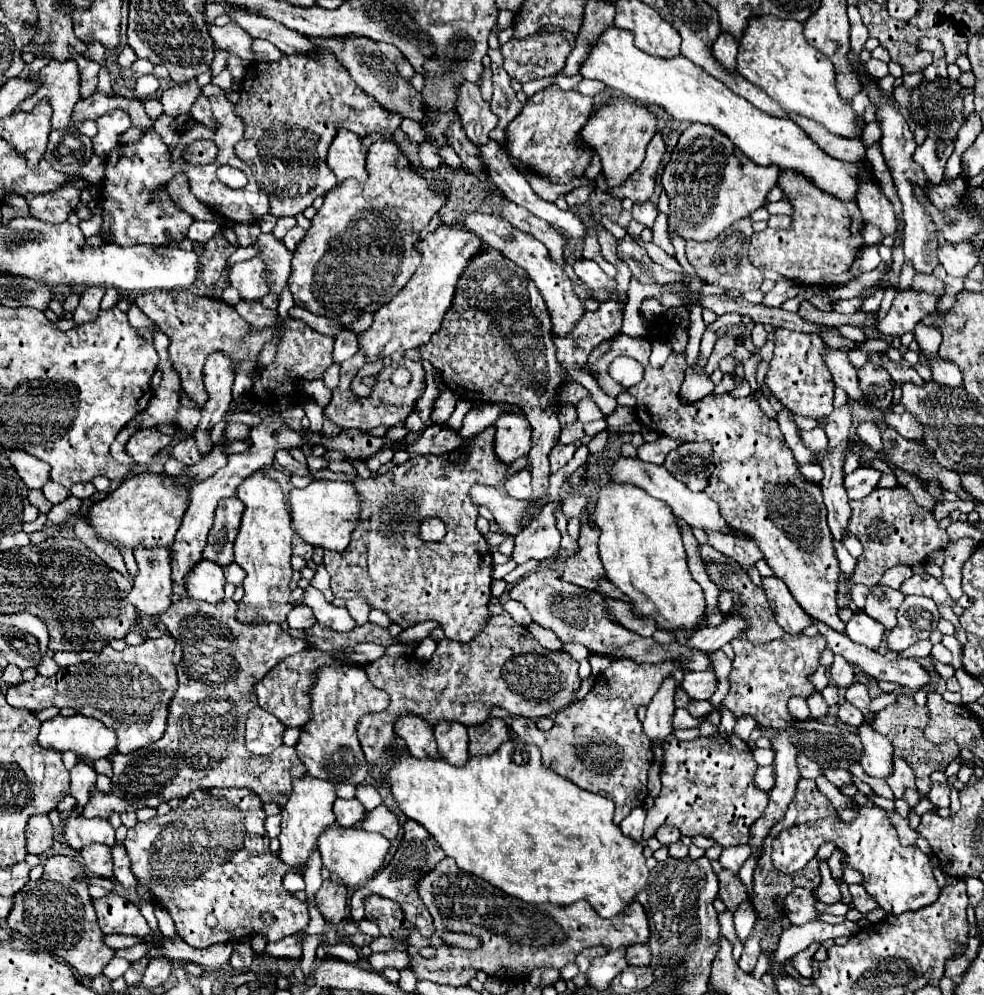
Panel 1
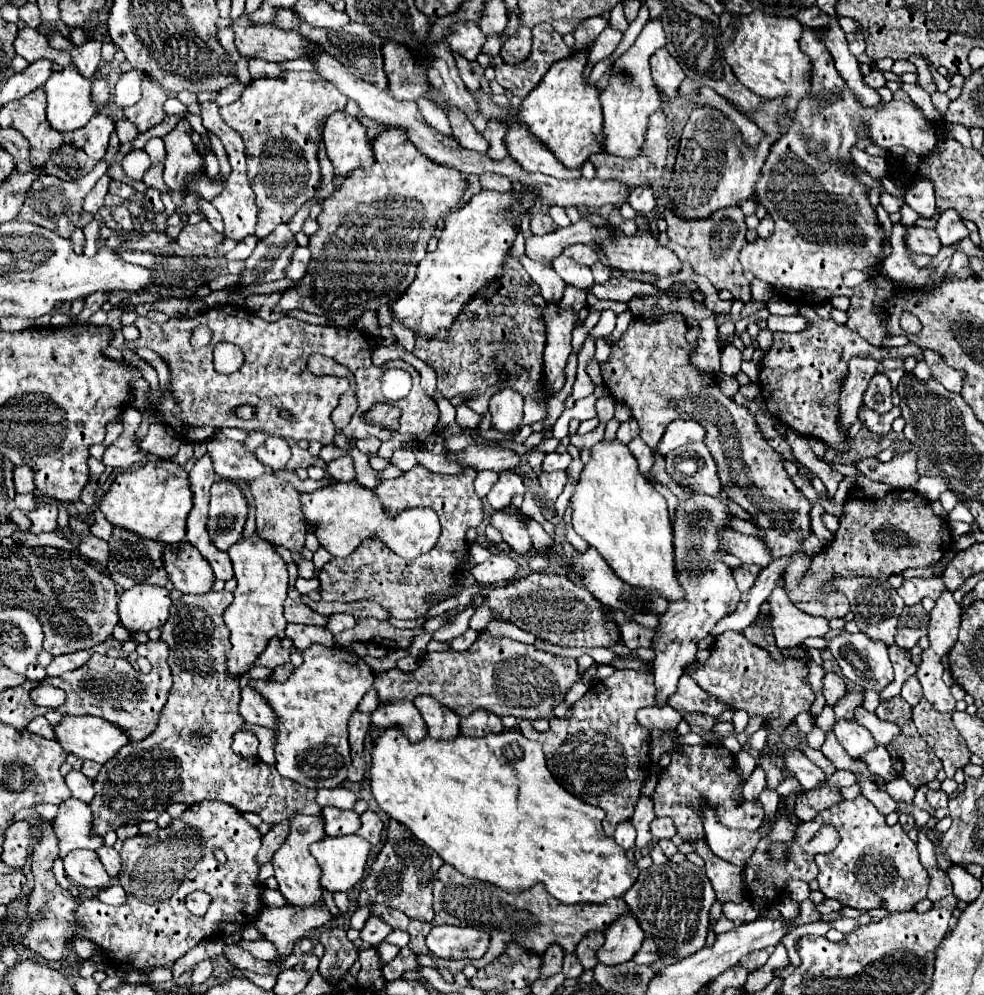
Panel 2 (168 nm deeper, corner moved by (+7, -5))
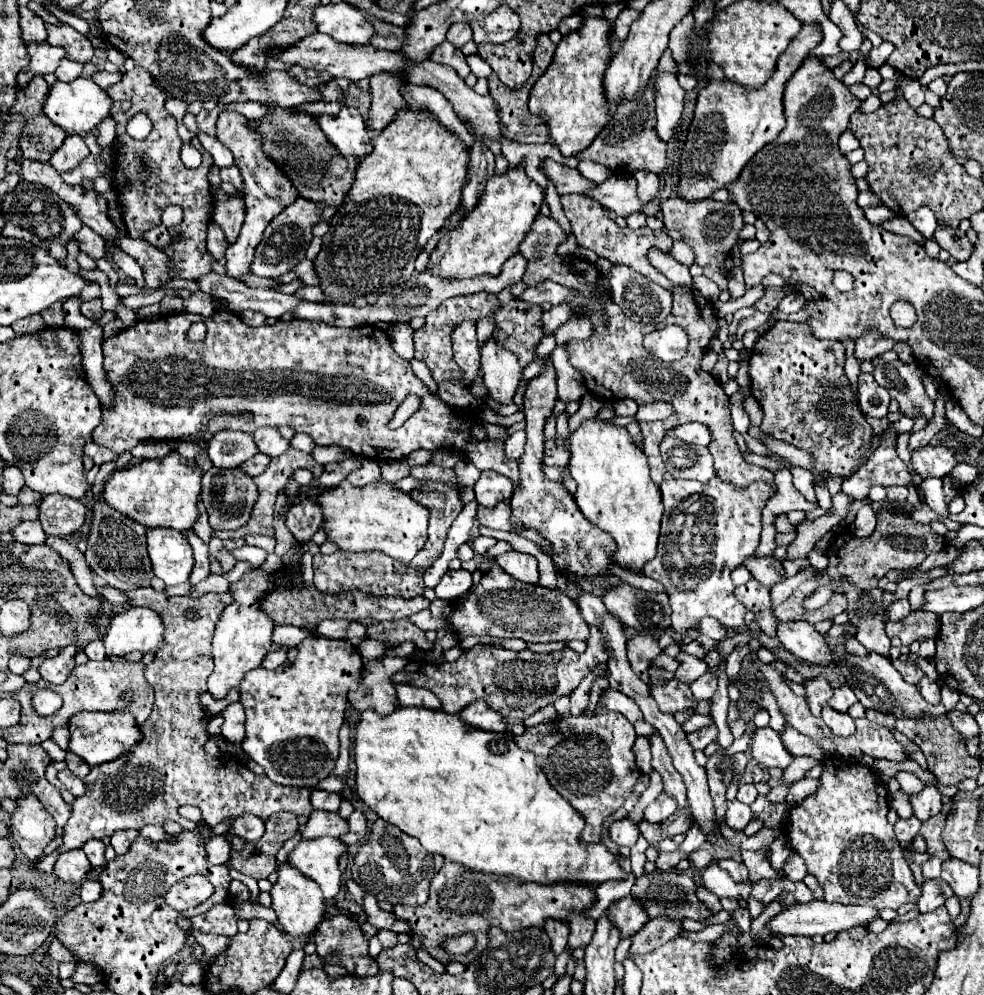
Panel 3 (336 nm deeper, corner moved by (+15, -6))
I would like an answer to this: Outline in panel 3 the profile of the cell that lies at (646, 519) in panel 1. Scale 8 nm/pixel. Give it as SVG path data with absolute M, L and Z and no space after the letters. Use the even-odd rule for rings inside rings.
M584 420L570 438L570 476L576 480L578 490L574 500L582 516L594 526L608 532L616 542L612 560L616 566L642 572L644 564L656 556L662 500L660 488L650 480L646 454L634 446L626 428L616 428L598 420Z

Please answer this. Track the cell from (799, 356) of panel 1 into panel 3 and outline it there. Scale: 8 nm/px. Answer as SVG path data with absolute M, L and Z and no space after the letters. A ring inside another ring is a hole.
M776 322L766 334L758 338L758 342L752 348L750 356L750 378L752 378L752 396L760 402L764 410L762 420L762 432L772 434L778 440L784 440L792 446L806 448L814 454L816 466L812 474L816 476L812 484L822 484L822 474L828 472L828 476L844 476L848 478L862 454L870 448L872 440L872 428L868 426L864 414L860 412L858 404L854 402L854 394L850 388L850 382L844 374L844 362L846 362L846 344L838 340L820 340L812 334L812 328L804 322Z

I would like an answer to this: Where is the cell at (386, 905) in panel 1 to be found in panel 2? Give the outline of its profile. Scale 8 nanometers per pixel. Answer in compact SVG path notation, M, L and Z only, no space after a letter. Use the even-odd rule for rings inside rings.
M444 865L438 871L438 879L434 883L434 911L436 911L436 917L434 917L432 923L420 923L420 921L408 919L408 915L404 915L402 911L396 911L392 907L384 907L384 905L378 905L378 903L372 905L372 915L382 917L394 929L408 931L408 935L410 935L410 949L414 953L418 953L418 955L430 955L430 957L434 957L430 953L430 949L426 947L426 935L436 925L474 927L474 929L490 933L492 935L490 947L488 947L488 951L486 951L486 955L482 959L446 961L446 959L434 957L440 967L446 967L454 975L454 973L460 973L466 963L472 963L478 969L486 967L500 953L506 951L506 945L510 941L516 941L518 945L522 945L522 947L526 947L526 949L530 949L534 953L540 953L540 955L552 943L558 943L558 945L562 945L562 949L566 953L572 953L576 949L578 941L588 931L606 931L606 927L614 919L618 919L624 913L628 913L628 905L620 897L608 899L608 903L564 905L564 903L558 903L556 899L552 899L552 895L548 895L548 891L546 891L546 887L542 883L536 883L536 887L530 887L528 891L522 891L520 895L512 895L512 893L508 893L508 891L504 891L504 889L500 889L500 887L496 887L492 883L470 879L470 877L462 875L460 871L456 871L456 867L452 867L452 865Z

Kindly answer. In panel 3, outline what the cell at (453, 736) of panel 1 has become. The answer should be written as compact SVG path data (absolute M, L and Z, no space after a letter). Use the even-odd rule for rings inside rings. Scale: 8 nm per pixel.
M398 684L396 692L398 692L398 700L402 706L422 706L422 708L430 708L430 710L442 708L440 700L424 688L416 688L410 684Z

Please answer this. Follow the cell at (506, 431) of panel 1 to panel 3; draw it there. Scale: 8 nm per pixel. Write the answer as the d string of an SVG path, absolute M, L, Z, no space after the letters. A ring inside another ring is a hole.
M490 338L482 348L482 368L484 368L484 384L488 390L488 398L498 404L512 404L516 390L520 386L522 368L512 352L496 348Z

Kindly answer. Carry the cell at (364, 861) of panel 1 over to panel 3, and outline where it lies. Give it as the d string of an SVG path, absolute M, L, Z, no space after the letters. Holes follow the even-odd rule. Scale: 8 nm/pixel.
M316 838L316 840L302 840L292 852L290 862L318 882L324 900L330 902L342 886L342 870L340 858L348 852L348 846L340 838Z

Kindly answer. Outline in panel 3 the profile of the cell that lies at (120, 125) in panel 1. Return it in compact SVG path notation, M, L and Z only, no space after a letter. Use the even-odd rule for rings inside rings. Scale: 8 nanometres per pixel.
M72 134L72 136L66 136L64 144L56 150L56 154L52 154L50 158L50 164L58 170L58 172L64 172L64 170L70 170L70 168L76 168L78 162L82 158L86 158L90 154L86 142L82 136L78 134Z

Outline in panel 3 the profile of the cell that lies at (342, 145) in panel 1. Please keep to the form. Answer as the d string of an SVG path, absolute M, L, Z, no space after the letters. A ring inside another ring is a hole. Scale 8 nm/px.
M346 106L336 116L322 114L318 116L318 124L340 156L364 158L372 152L368 128L356 108Z

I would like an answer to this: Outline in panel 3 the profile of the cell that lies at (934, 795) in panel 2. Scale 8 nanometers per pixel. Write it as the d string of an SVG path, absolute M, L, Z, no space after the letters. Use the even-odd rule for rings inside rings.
M926 786L922 792L910 796L910 804L914 808L914 816L924 822L930 816L940 812L940 808L942 808L942 794L940 794L938 788Z

